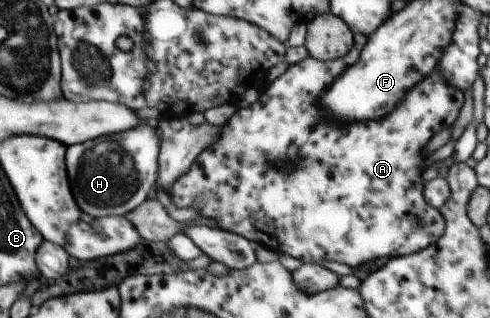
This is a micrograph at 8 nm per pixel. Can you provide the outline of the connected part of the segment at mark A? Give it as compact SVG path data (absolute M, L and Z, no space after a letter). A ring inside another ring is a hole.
M360 33L354 35L353 46L345 56L326 61L320 61L315 57L308 56L301 62L294 65L289 65L286 71L275 79L272 84L265 87L258 99L249 107L238 108L232 115L232 119L221 125L219 138L214 143L204 149L196 161L188 169L188 173L185 173L182 177L179 177L172 183L172 187L168 187L167 193L170 196L172 203L178 208L193 208L199 213L199 217L212 219L216 221L217 228L241 235L251 242L255 242L256 245L264 247L264 249L270 248L272 251L278 254L286 253L300 259L303 263L322 263L323 261L334 261L340 264L350 265L354 268L356 265L362 265L362 261L370 261L370 259L380 259L382 257L388 257L389 259L395 257L402 257L403 255L410 255L411 253L418 253L430 245L434 245L435 241L438 241L442 235L444 235L445 221L439 210L434 209L424 197L424 180L422 173L424 173L424 162L428 155L424 153L428 141L432 139L435 133L442 131L446 127L450 127L454 124L454 121L458 118L460 109L464 104L464 91L456 89L456 87L450 87L444 77L440 75L438 69L434 69L430 75L427 75L420 83L417 83L404 95L404 99L396 105L396 109L392 113L388 113L386 117L378 119L378 121L368 121L368 123L352 123L352 125L340 125L336 121L322 121L322 119L328 119L326 113L320 109L318 105L318 97L334 83L336 77L340 77L348 67L354 65L358 59L364 45L368 41L368 36ZM278 159L282 161L294 161L294 171L284 175L282 169L278 169L278 165L275 165Z

